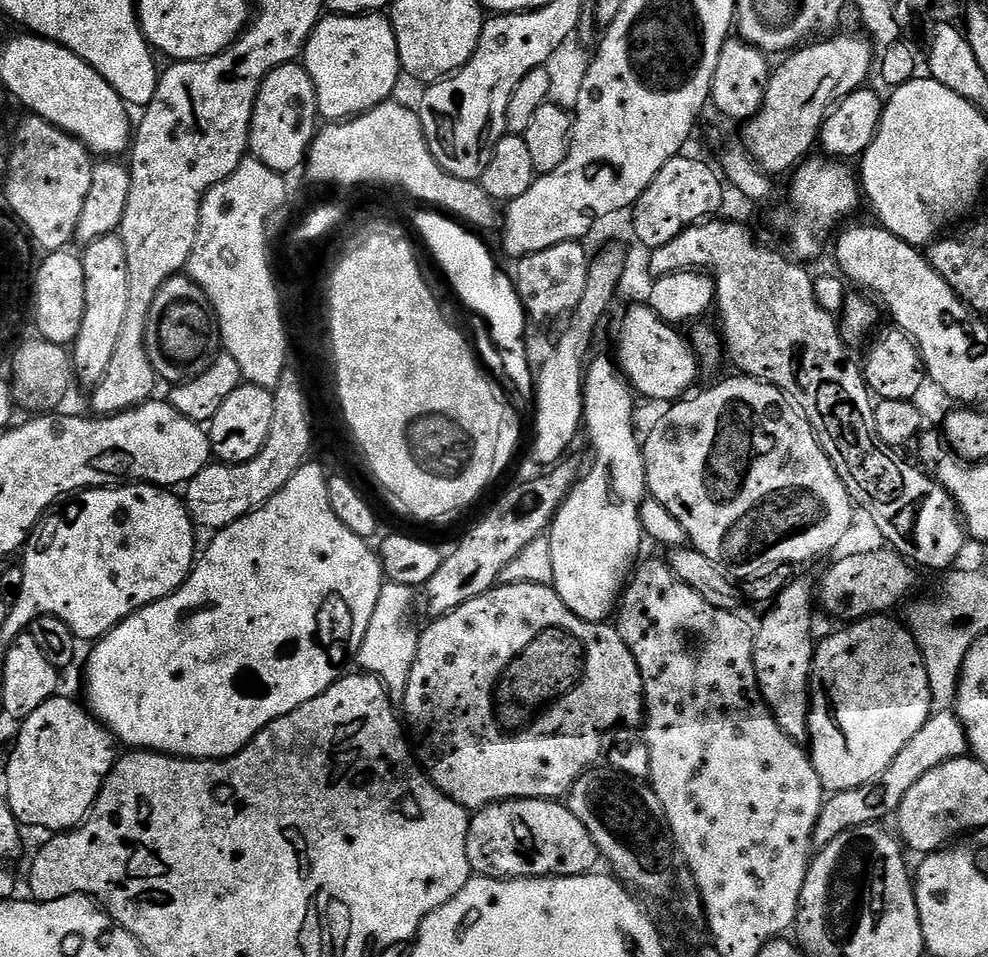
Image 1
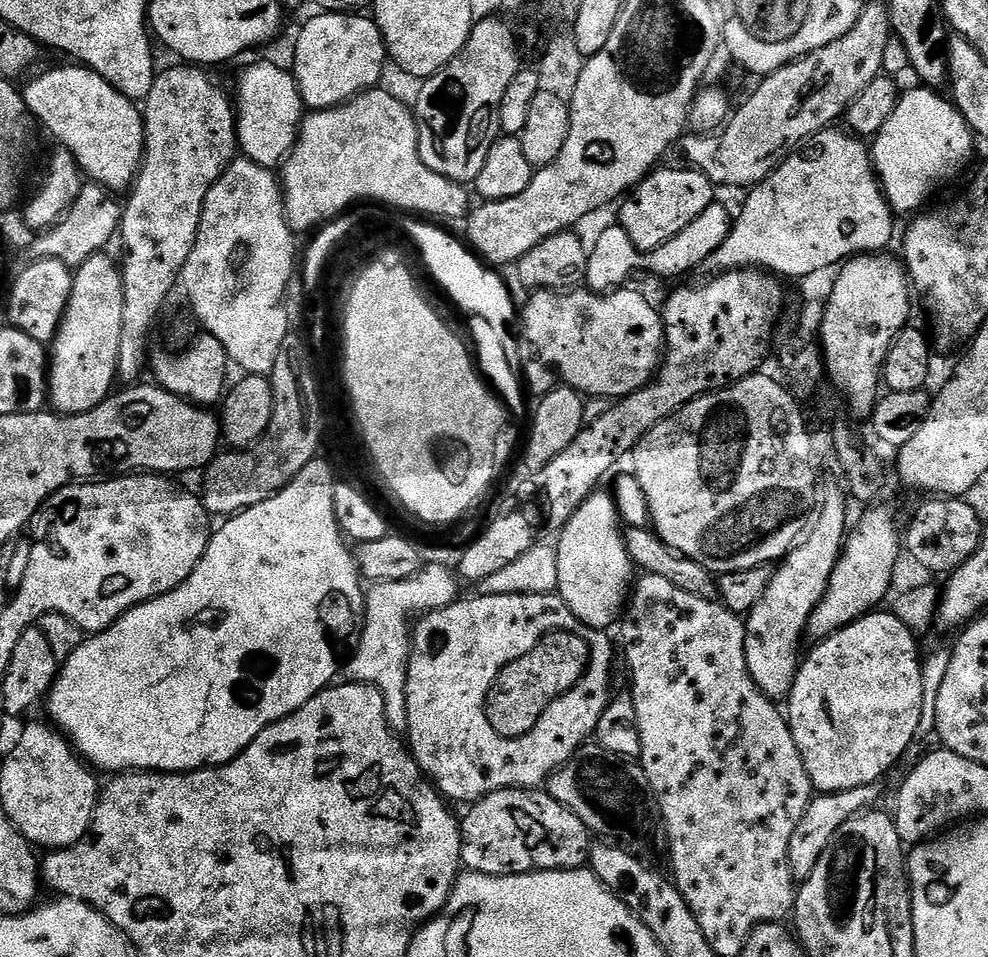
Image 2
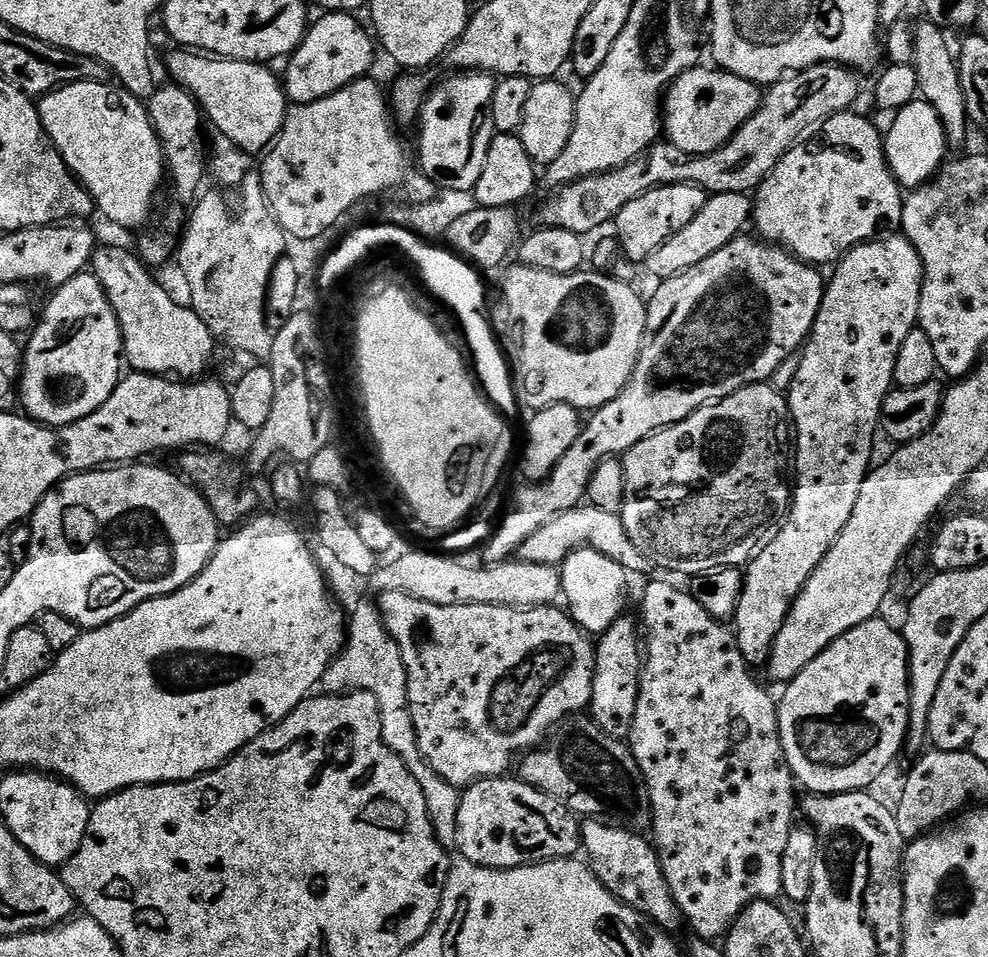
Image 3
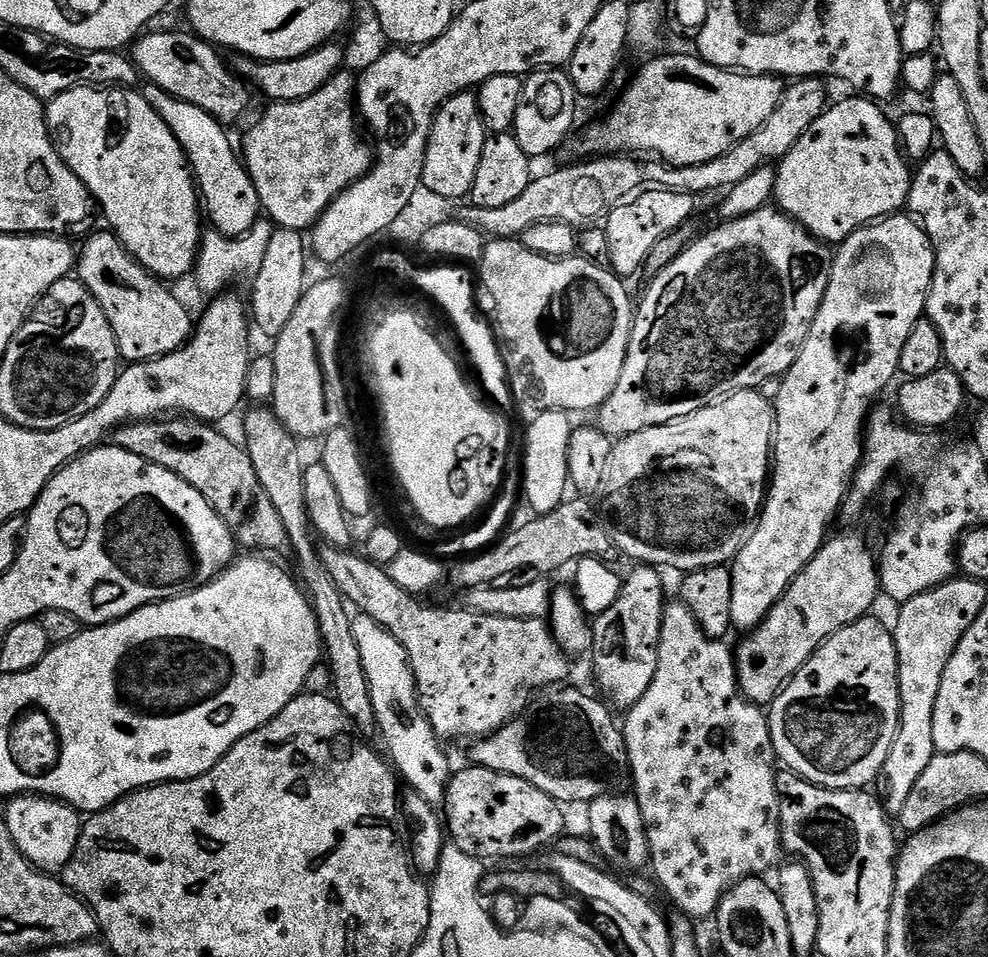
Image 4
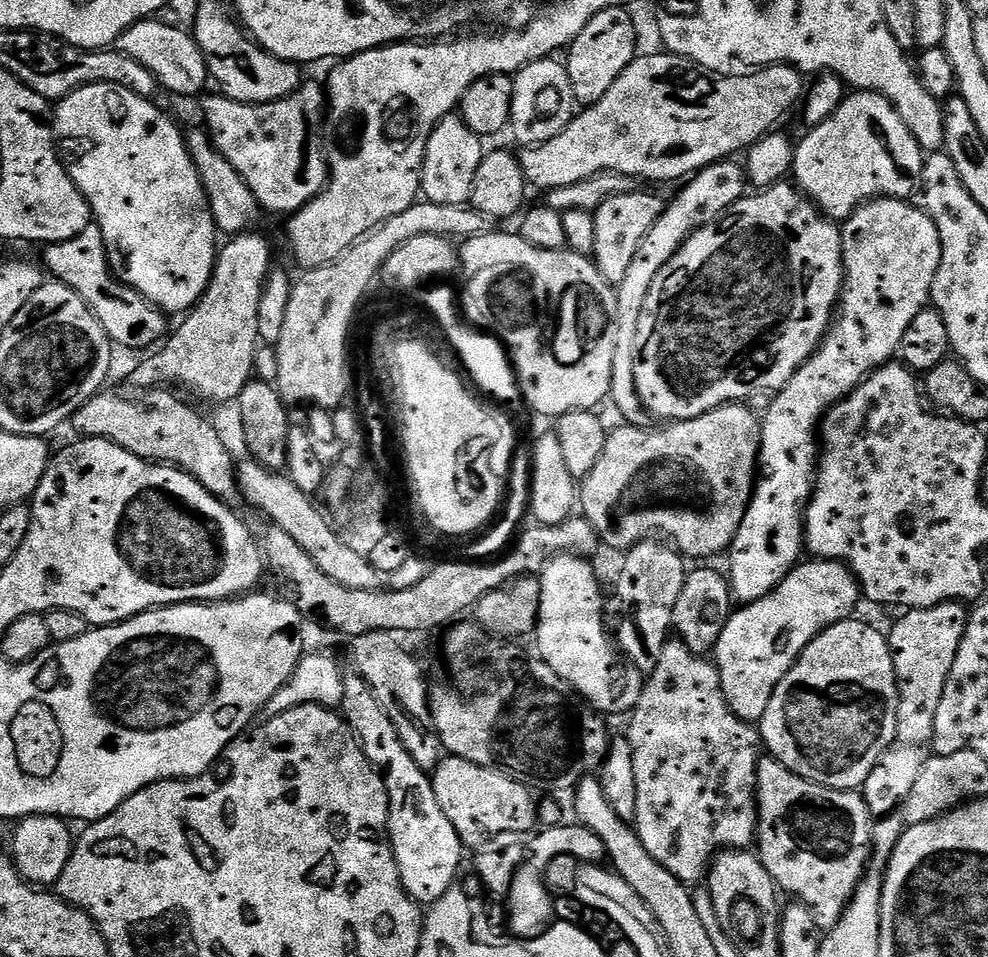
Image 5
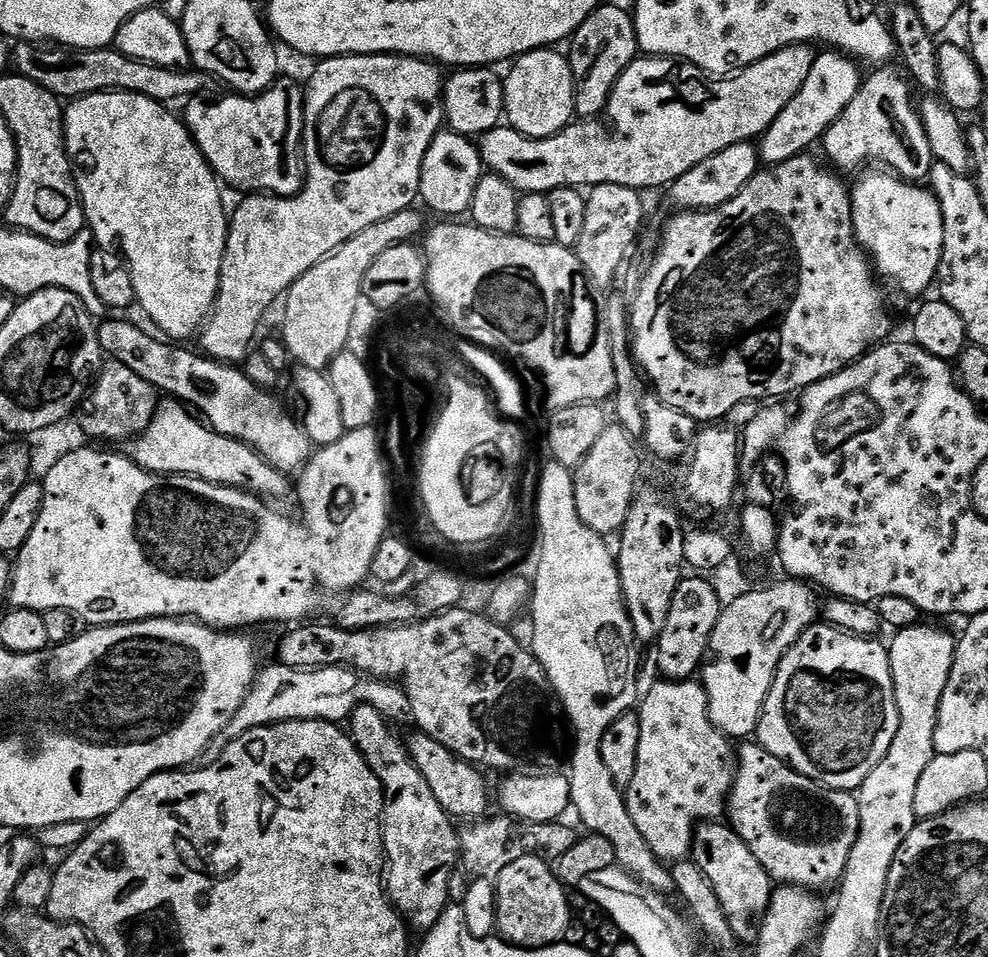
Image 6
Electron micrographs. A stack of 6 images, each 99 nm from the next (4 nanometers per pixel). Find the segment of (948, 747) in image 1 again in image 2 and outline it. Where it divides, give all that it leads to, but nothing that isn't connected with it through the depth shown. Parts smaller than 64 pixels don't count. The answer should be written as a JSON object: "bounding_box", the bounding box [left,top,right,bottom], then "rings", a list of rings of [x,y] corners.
{"bounding_box":[788,783,880,882],"rings":[[[874,783],[841,792],[813,795],[812,801],[806,806],[806,814],[802,814],[794,834],[790,834],[788,861],[793,881],[803,882],[810,878],[810,874],[814,874],[814,866],[820,861],[824,851],[835,841],[836,833],[847,820],[875,809],[879,805],[876,803],[880,800],[880,787],[879,783]]]}

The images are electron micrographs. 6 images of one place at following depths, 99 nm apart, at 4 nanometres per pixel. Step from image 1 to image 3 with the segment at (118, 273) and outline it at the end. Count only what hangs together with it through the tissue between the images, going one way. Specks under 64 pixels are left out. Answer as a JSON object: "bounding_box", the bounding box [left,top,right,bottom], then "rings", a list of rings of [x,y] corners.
{"bounding_box":[18,270,124,428],"rings":[[[85,270],[80,273],[78,273],[74,278],[70,278],[70,282],[66,282],[65,284],[59,285],[55,289],[56,292],[53,294],[52,297],[48,300],[48,305],[43,305],[42,311],[39,313],[38,319],[30,333],[30,335],[27,337],[28,345],[25,343],[22,348],[22,363],[20,366],[20,386],[18,389],[18,400],[19,403],[22,405],[24,404],[23,411],[26,413],[28,419],[35,420],[38,424],[47,424],[50,428],[61,428],[63,424],[73,424],[74,422],[78,422],[82,418],[86,418],[90,414],[94,414],[94,410],[98,410],[98,406],[102,406],[102,402],[106,402],[106,398],[110,398],[110,394],[114,394],[114,390],[117,386],[120,385],[120,381],[122,379],[122,371],[120,372],[120,364],[122,368],[122,361],[124,360],[124,339],[122,338],[122,334],[120,333],[120,323],[118,322],[118,318],[114,314],[114,310],[110,306],[110,302],[108,301],[108,296],[104,292],[104,287],[102,286],[102,282],[99,278],[97,278],[91,271]]]}

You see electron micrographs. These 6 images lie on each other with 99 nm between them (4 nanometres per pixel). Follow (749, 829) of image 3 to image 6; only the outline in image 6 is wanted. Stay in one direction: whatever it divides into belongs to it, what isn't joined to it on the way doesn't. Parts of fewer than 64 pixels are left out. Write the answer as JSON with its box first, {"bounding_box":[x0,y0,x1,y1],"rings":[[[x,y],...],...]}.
{"bounding_box":[624,679,737,862],"rings":[[[661,679],[638,704],[640,737],[638,764],[634,778],[626,785],[624,801],[630,818],[642,834],[646,846],[654,850],[661,862],[683,860],[692,851],[692,833],[701,822],[716,822],[725,815],[728,796],[736,777],[737,749],[733,741],[719,732],[708,717],[708,695],[703,683],[691,680]]]}

